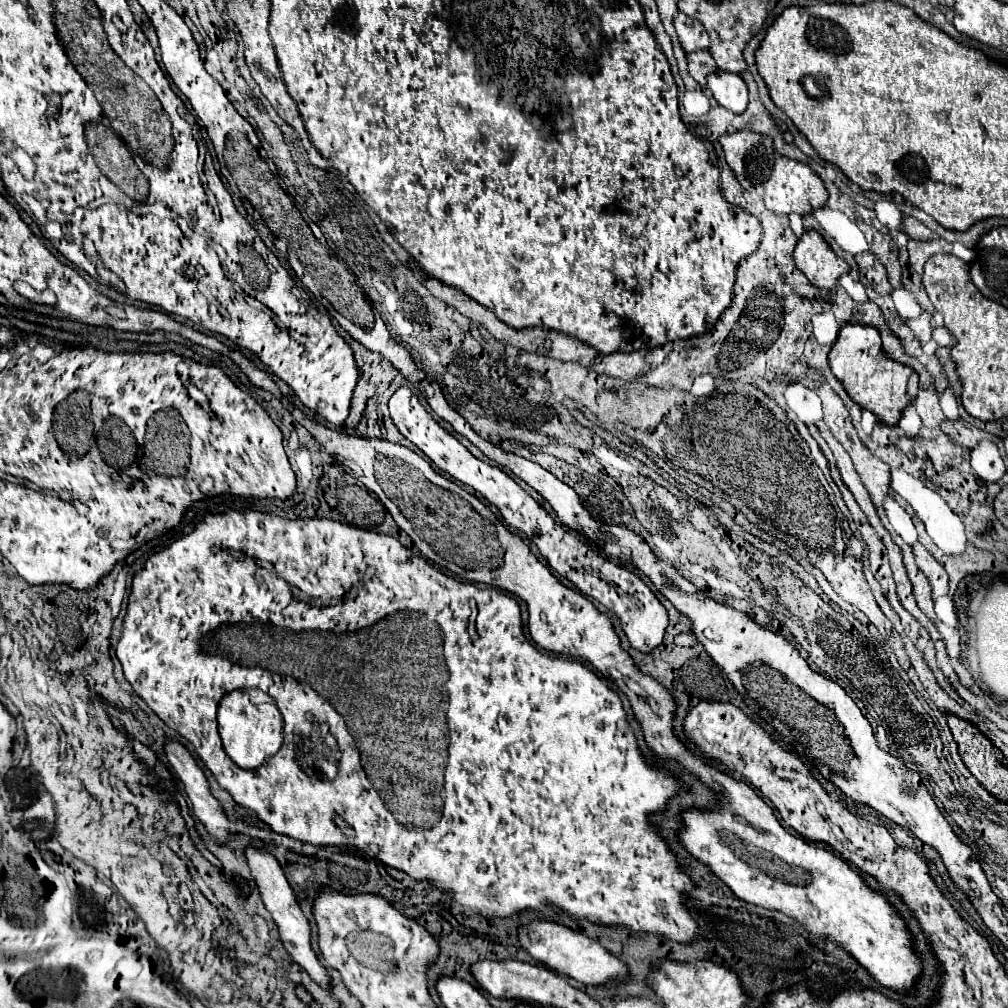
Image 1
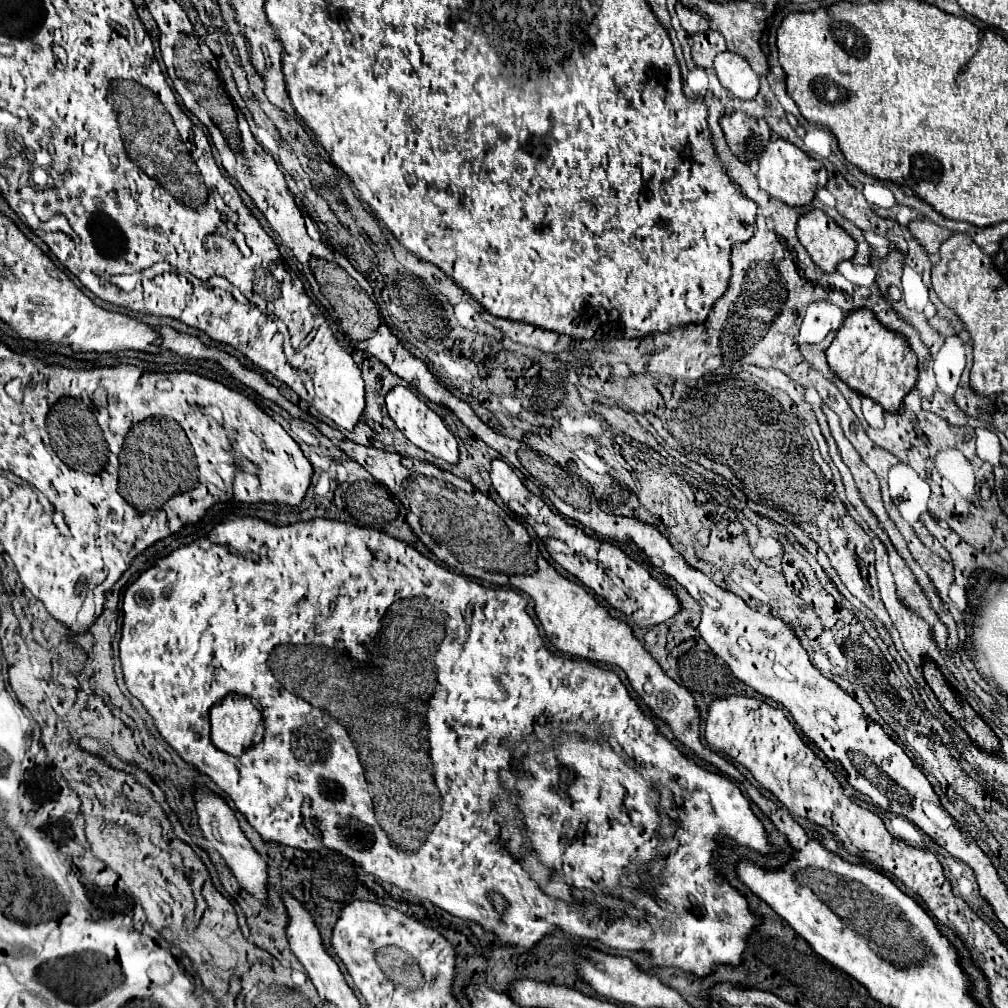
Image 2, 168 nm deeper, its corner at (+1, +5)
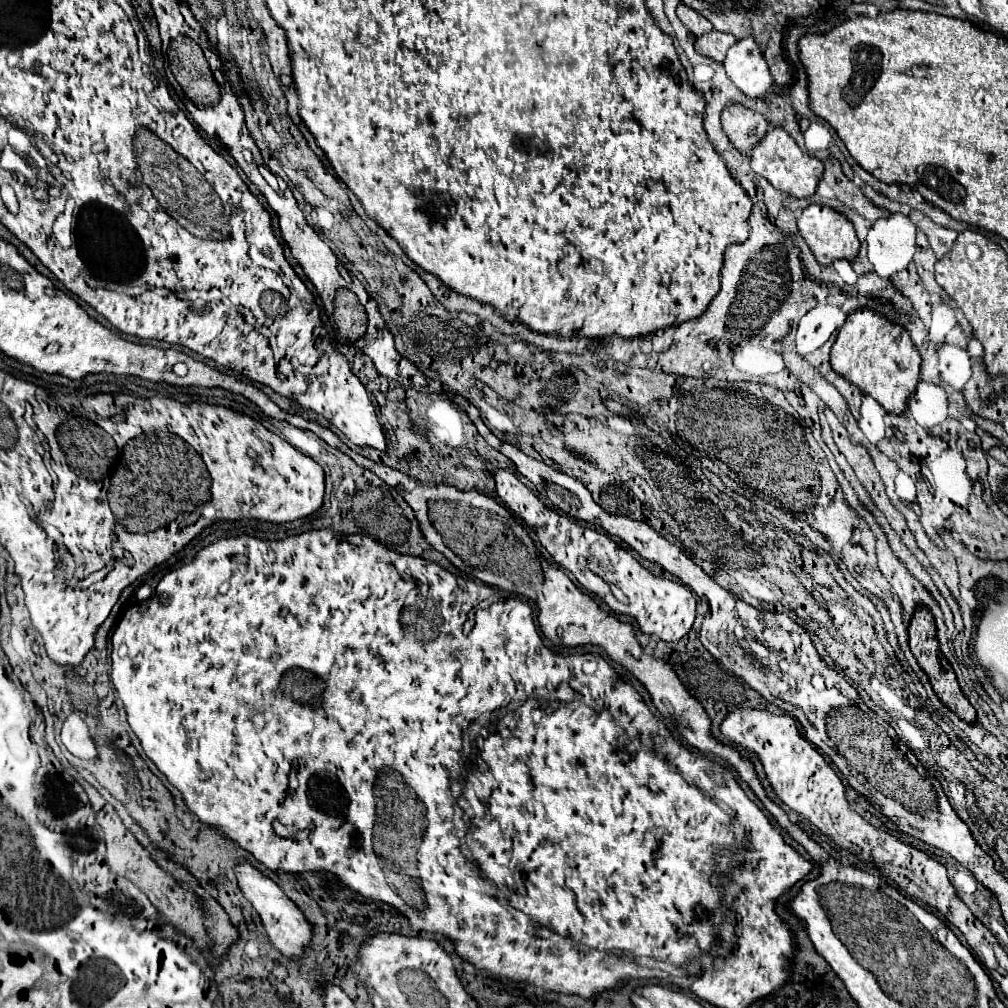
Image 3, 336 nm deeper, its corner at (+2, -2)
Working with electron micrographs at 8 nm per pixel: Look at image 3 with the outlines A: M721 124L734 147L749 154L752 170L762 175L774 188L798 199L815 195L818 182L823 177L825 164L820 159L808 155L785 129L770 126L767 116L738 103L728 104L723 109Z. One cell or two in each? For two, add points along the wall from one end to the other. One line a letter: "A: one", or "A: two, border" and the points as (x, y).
A: two, border (770, 126), (751, 148), (749, 154)

